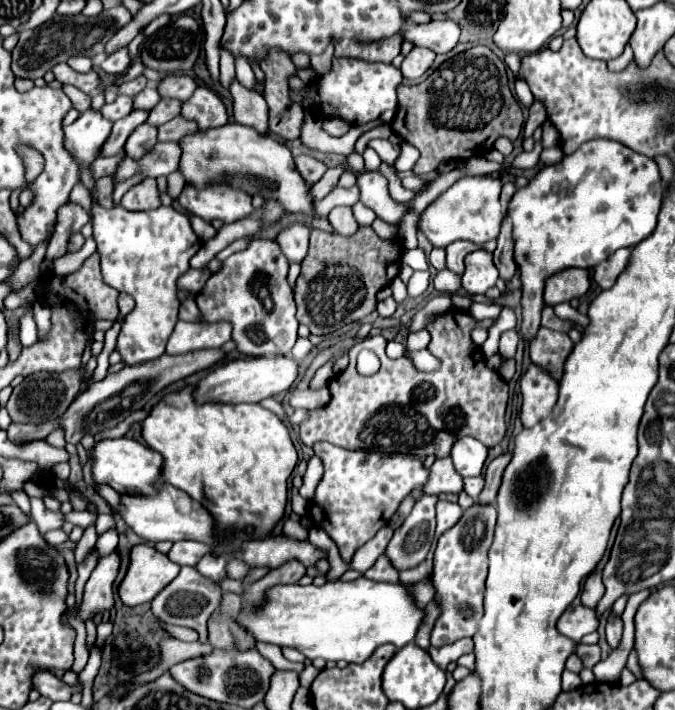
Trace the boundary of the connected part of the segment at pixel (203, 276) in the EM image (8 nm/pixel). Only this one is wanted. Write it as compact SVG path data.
M191 268L191 270L187 270L185 274L179 276L177 290L187 290L187 292L197 294L203 288L203 282L207 282L209 276L211 276L211 272L207 268L201 268L201 270Z

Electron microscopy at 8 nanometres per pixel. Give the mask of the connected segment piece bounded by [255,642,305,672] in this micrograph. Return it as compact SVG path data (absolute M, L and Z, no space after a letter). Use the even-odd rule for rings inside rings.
M257 642L255 648L257 648L265 658L269 658L277 670L295 670L295 672L301 672L301 670L305 668L303 664L293 664L293 662L289 662L289 660L283 660L283 656L281 656L281 648L275 646L275 644Z

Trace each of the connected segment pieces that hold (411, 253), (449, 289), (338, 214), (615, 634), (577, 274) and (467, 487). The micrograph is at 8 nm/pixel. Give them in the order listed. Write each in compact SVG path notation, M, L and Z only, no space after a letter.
M421 248L407 250L403 254L403 264L411 266L413 270L429 270L429 260L427 260L427 256L425 256L425 252Z
M439 270L437 276L433 278L435 290L443 292L443 294L453 294L461 288L461 278L457 274L451 274L449 270Z
M335 206L329 214L329 222L333 224L333 228L339 232L339 234L353 234L359 226L353 218L353 212L349 206Z
M611 612L609 618L607 618L607 642L609 642L611 648L617 648L619 646L621 632L623 632L623 620L621 620L621 616L615 616Z
M569 268L549 276L545 280L545 304L555 306L559 302L569 302L571 298L583 296L589 290L589 272L583 268Z
M479 476L479 478L463 478L463 490L473 498L473 500L477 500L477 496L481 494L481 490L483 490L483 478Z

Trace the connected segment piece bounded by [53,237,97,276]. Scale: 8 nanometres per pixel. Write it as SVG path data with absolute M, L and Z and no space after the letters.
M93 237L87 238L79 251L69 253L53 261L54 273L63 276L77 271L83 262L96 251L96 247Z

